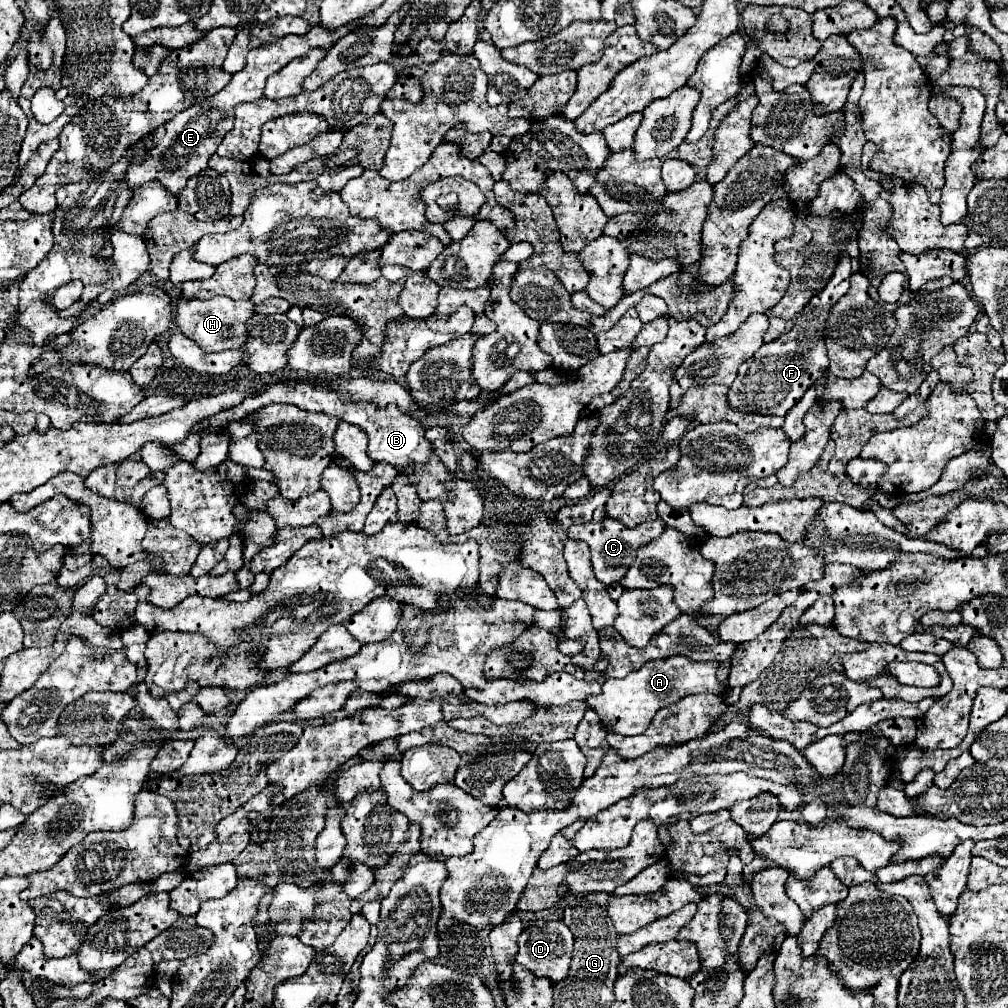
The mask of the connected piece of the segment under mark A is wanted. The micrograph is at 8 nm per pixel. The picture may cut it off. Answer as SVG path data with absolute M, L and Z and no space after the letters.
M681 655L649 661L641 671L633 671L623 679L607 677L603 683L603 693L591 695L587 703L597 711L599 719L605 725L613 727L613 731L621 735L639 735L649 727L653 715L661 707L669 707L685 695L693 695L693 693L725 695L729 691L729 685L727 681L717 679L717 669L719 663L697 663Z

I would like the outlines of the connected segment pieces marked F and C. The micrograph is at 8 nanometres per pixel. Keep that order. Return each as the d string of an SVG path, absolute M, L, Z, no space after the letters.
M845 255L845 259L839 261L837 271L833 273L825 289L819 295L815 295L797 315L799 318L793 329L783 333L773 343L765 343L751 359L747 359L739 367L737 379L729 389L729 405L749 413L779 415L779 417L787 415L787 411L803 397L803 393L827 371L829 359L823 341L825 321L837 299L847 293L849 277L851 277L851 259L849 255Z
M603 519L599 523L583 523L583 525L573 525L567 529L567 535L571 539L579 539L579 541L585 541L589 547L591 547L591 561L593 561L593 571L595 571L595 577L603 583L603 585L611 585L611 583L617 583L623 579L623 575L627 573L627 569L631 567L633 559L637 557L637 551L655 541L661 533L665 531L665 523L663 519L655 519L655 521L649 521L649 523L641 523L633 529L617 523L617 521L611 521L611 519Z

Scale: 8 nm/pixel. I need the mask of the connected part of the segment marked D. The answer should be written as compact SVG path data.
M561 921L555 923L535 923L531 927L525 927L519 935L519 953L515 961L523 965L525 969L533 971L535 975L549 977L553 983L561 981L569 973L569 961L573 955L573 935L569 927Z

